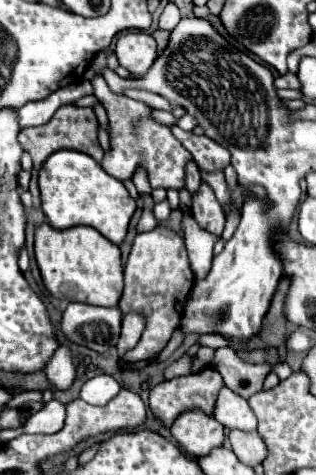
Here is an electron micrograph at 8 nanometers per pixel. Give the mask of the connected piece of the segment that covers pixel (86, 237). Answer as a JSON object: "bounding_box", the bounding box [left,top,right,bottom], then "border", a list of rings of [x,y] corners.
{"bounding_box":[34,225,122,307],"border":[[[42,225],[36,229],[34,257],[46,289],[58,297],[98,307],[116,307],[122,291],[122,257],[118,245],[102,237],[94,227],[72,227],[66,231]]]}

